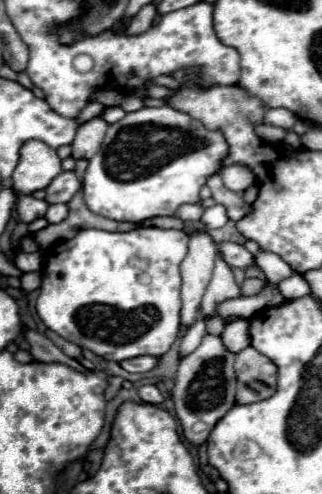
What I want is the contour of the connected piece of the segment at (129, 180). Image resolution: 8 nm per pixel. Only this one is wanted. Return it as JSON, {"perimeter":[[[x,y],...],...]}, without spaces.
{"perimeter":[[[169,105],[145,107],[141,111],[127,113],[119,123],[113,123],[107,129],[101,149],[89,159],[89,167],[83,177],[83,201],[93,213],[113,221],[141,223],[151,217],[173,215],[185,203],[199,203],[201,185],[223,169],[227,155],[229,145],[221,131],[211,131],[201,121]]]}

